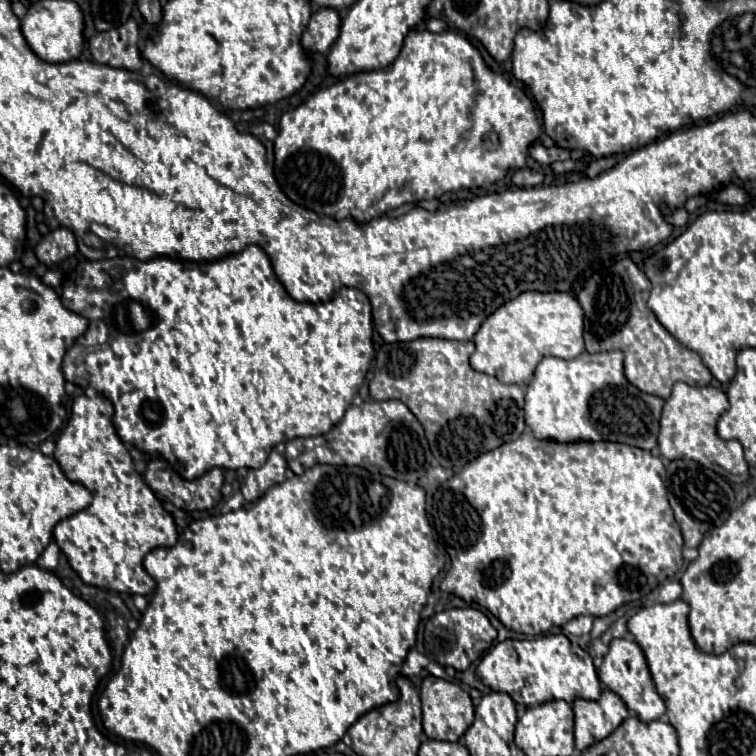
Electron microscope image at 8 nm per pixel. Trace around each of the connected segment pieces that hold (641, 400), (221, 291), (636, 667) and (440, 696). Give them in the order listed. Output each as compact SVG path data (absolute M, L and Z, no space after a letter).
M583 352L577 358L543 358L525 388L525 424L541 440L611 440L643 450L657 448L663 400L641 392L623 374L623 352Z
M249 245L237 254L229 254L213 262L189 262L189 260L171 260L171 258L153 258L147 262L141 262L137 258L129 258L123 262L119 258L93 260L93 262L83 260L63 280L61 298L67 310L75 314L83 314L89 320L85 334L79 336L75 344L65 352L65 358L63 358L65 380L81 386L91 386L99 394L107 396L115 406L113 426L117 430L117 436L123 442L133 444L137 450L143 450L147 454L157 454L159 458L171 462L173 470L185 480L195 480L211 468L227 468L227 470L259 468L267 460L267 454L275 444L287 442L297 436L309 438L309 436L327 434L343 418L345 410L351 406L355 394L363 384L365 372L369 370L369 364L375 356L373 340L371 340L374 330L371 322L371 304L361 290L341 288L337 296L331 298L329 302L317 302L317 304L297 302L285 292L285 288L277 280L265 251L255 245Z
M629 638L611 640L609 642L609 652L603 656L603 664L599 666L599 680L603 682L605 688L619 694L621 700L625 702L627 710L631 714L635 714L641 722L659 720L665 714L665 702L655 690L655 682L651 678L645 654L643 654L643 650L639 648L637 642L633 642Z
M435 676L423 678L421 704L423 704L423 732L427 738L457 742L465 734L465 730L471 726L471 722L475 720L471 696L461 686L435 678Z

